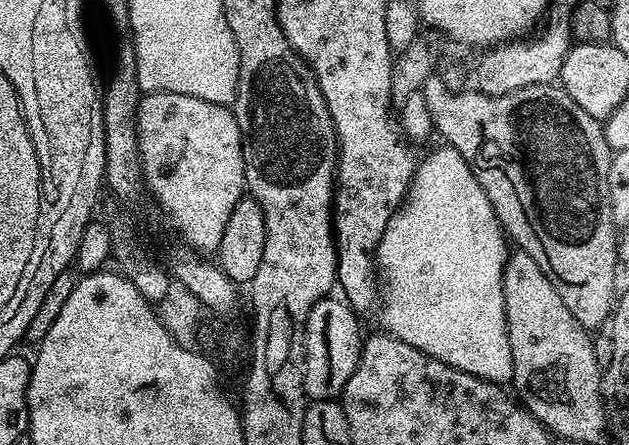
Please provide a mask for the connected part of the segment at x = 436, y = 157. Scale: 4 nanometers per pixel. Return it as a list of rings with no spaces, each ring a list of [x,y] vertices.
[[[442,144],[439,147],[439,150],[432,151],[423,162],[421,159],[417,163],[414,179],[410,182],[410,192],[406,195],[406,201],[398,207],[398,211],[394,213],[390,223],[386,225],[386,231],[376,251],[376,269],[380,275],[381,285],[384,287],[380,294],[381,329],[400,340],[404,340],[404,344],[412,344],[412,348],[420,348],[420,352],[424,352],[452,368],[460,368],[472,376],[483,378],[489,382],[506,384],[514,377],[512,348],[508,344],[504,292],[502,291],[502,273],[506,267],[508,257],[508,249],[506,250],[508,239],[502,226],[498,223],[496,212],[490,206],[485,190],[476,180],[471,163],[462,158],[460,152],[456,152],[451,146]]]

